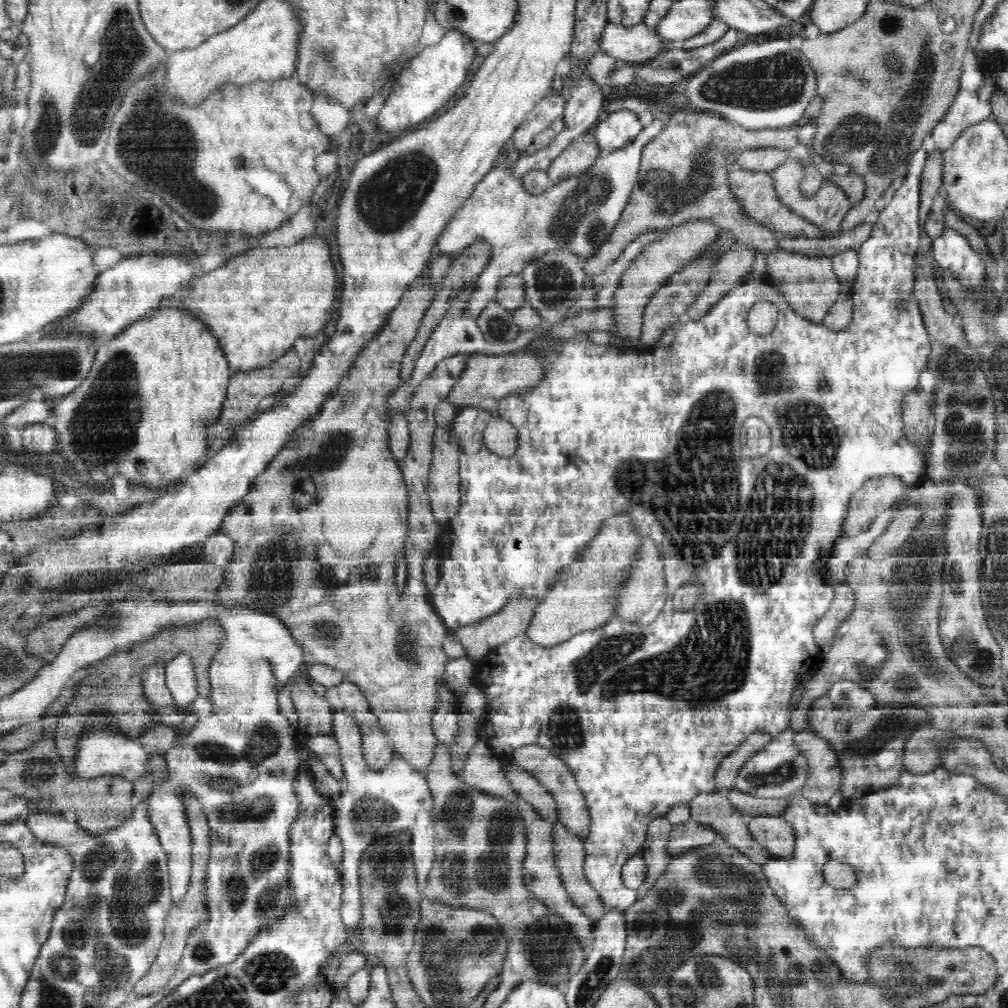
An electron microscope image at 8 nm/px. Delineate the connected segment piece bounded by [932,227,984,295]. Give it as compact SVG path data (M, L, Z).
M946 227L940 236L933 239L932 248L938 265L966 285L974 295L980 295L978 286L984 280L984 263L965 236Z

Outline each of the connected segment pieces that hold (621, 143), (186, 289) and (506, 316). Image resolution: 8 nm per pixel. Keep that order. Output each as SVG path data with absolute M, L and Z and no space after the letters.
M621 109L610 113L592 131L600 150L608 154L630 144L643 128L634 112Z
M318 237L304 239L288 247L256 247L245 254L236 255L225 265L204 273L197 280L192 278L184 284L179 294L174 295L172 308L192 314L193 318L210 326L234 372L264 371L284 356L284 352L288 352L298 338L316 336L332 318L330 314L339 288L338 275L333 266L330 247Z
M495 300L482 310L476 322L488 341L516 338L521 332L513 321L512 311L502 308Z

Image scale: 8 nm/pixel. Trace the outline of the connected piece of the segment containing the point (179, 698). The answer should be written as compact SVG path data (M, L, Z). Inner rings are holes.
M180 655L166 664L165 683L176 705L188 707L199 697L193 676L192 659L188 655Z

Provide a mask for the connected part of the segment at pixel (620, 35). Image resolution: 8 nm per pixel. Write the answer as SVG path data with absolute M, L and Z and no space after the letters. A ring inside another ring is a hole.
M608 21L602 29L599 45L604 54L633 64L658 58L677 44L647 25L620 27Z

